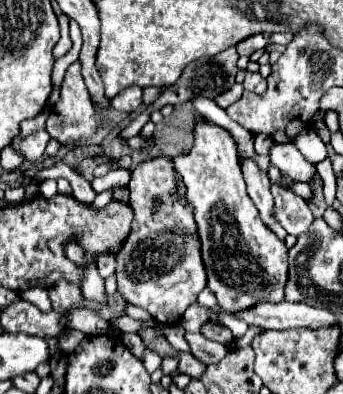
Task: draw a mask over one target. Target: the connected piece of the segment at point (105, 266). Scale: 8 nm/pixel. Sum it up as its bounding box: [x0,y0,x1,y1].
[98,252,116,280]

